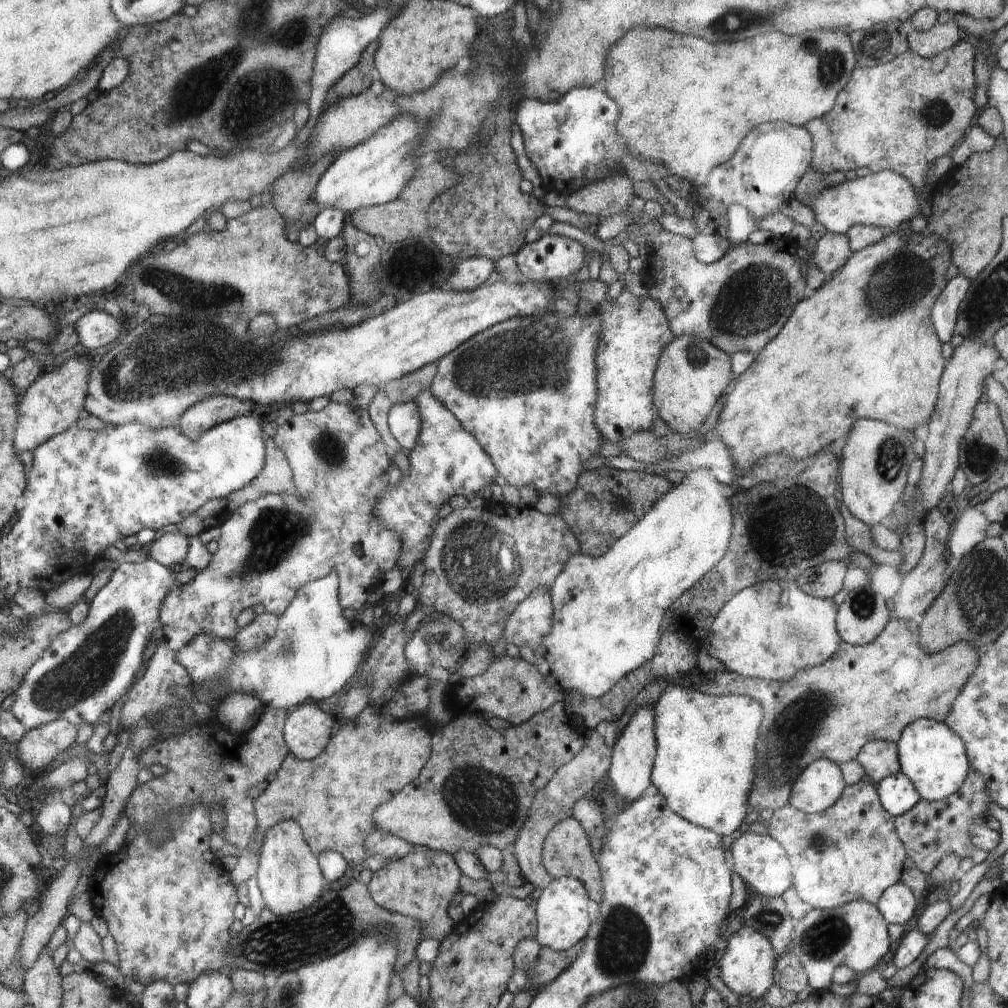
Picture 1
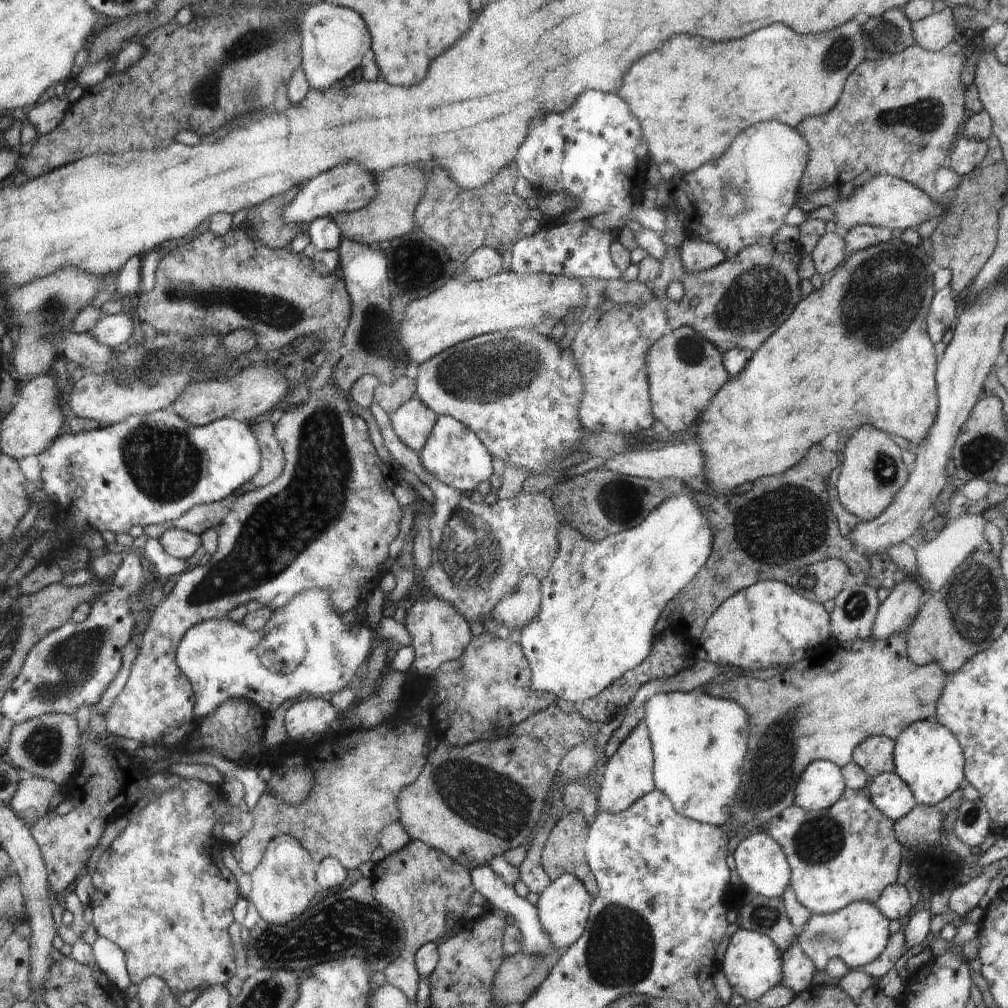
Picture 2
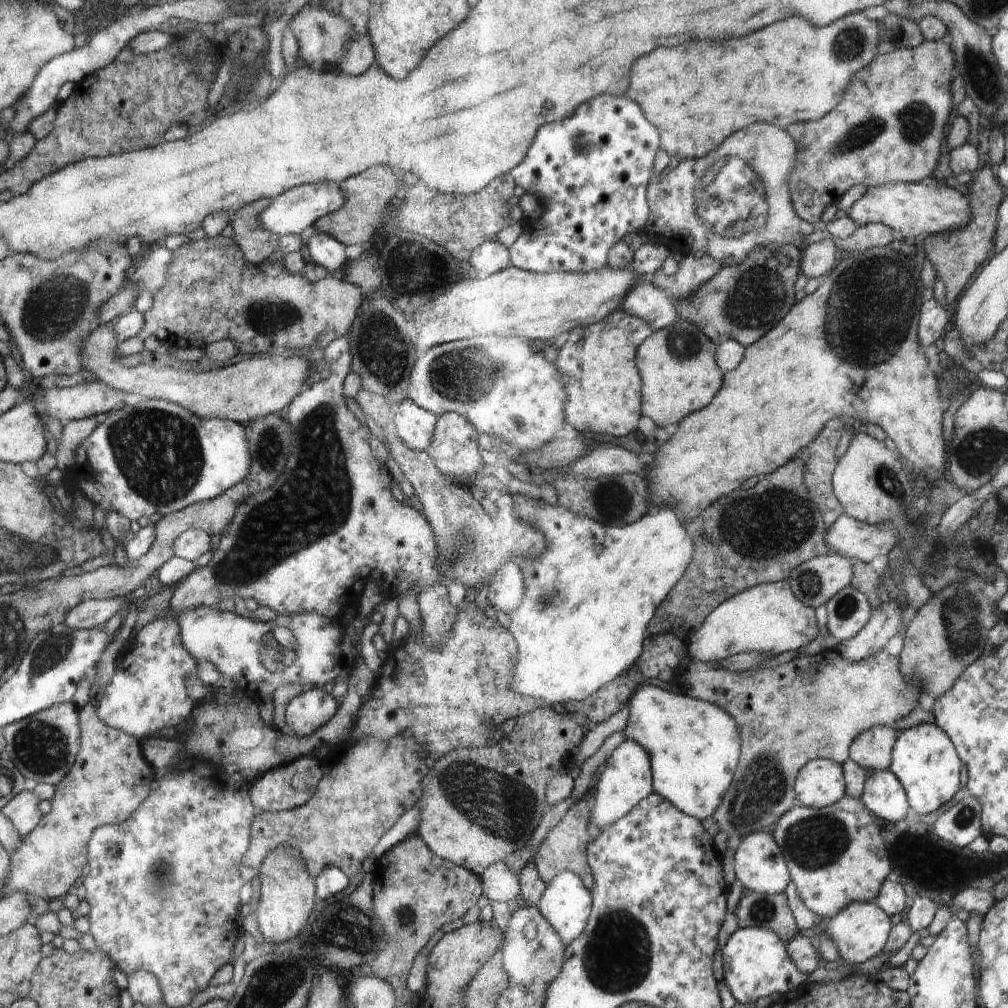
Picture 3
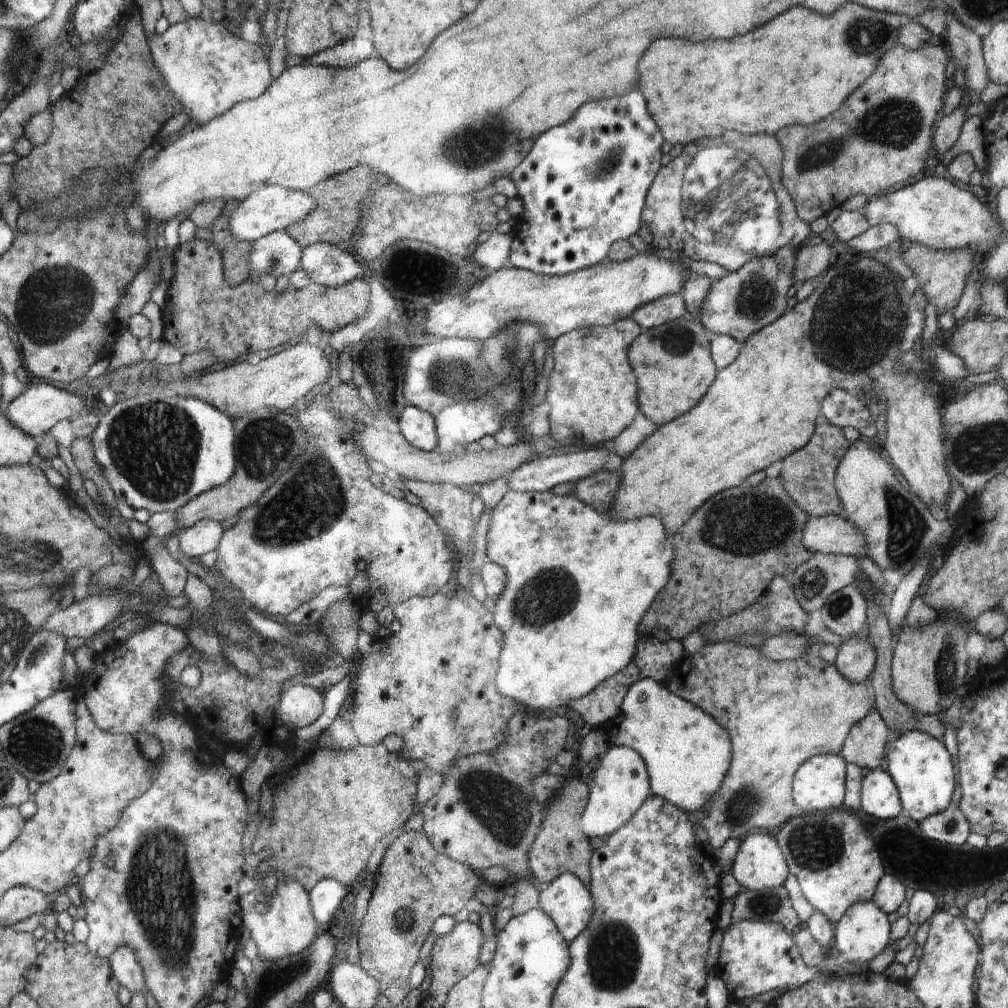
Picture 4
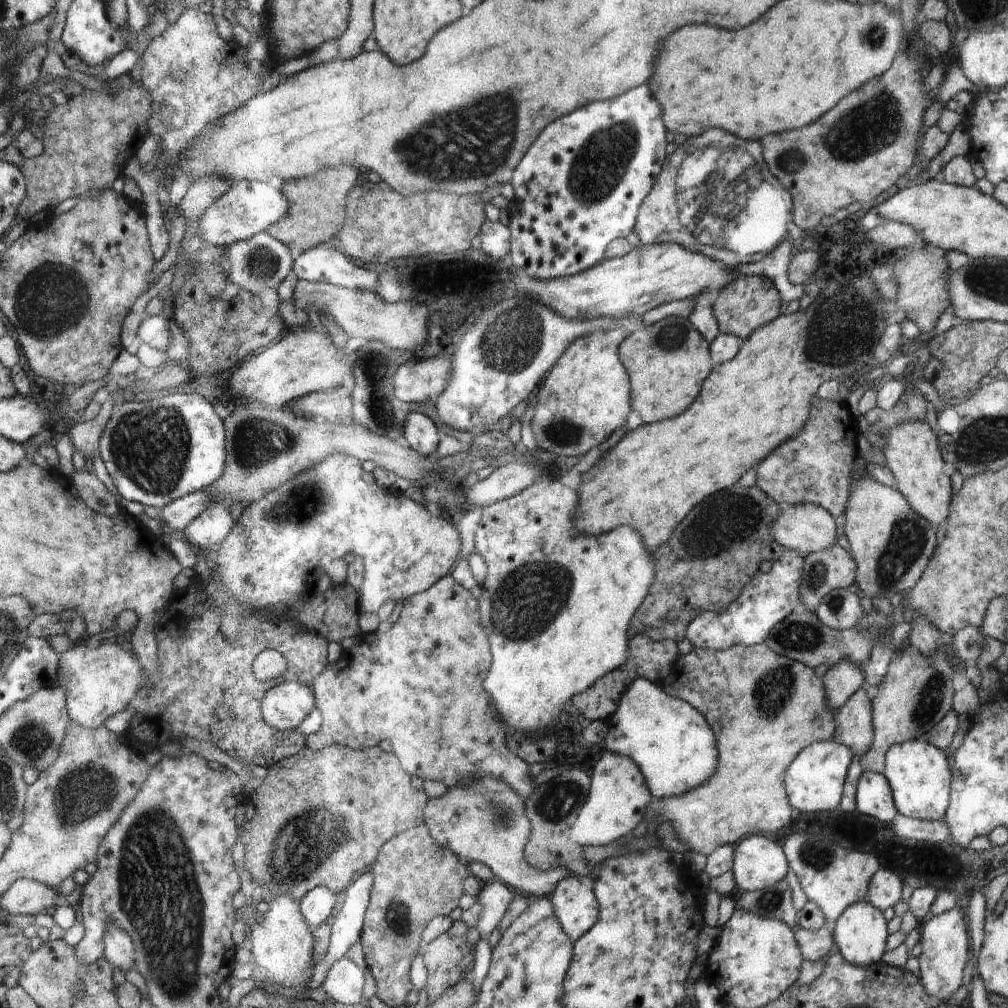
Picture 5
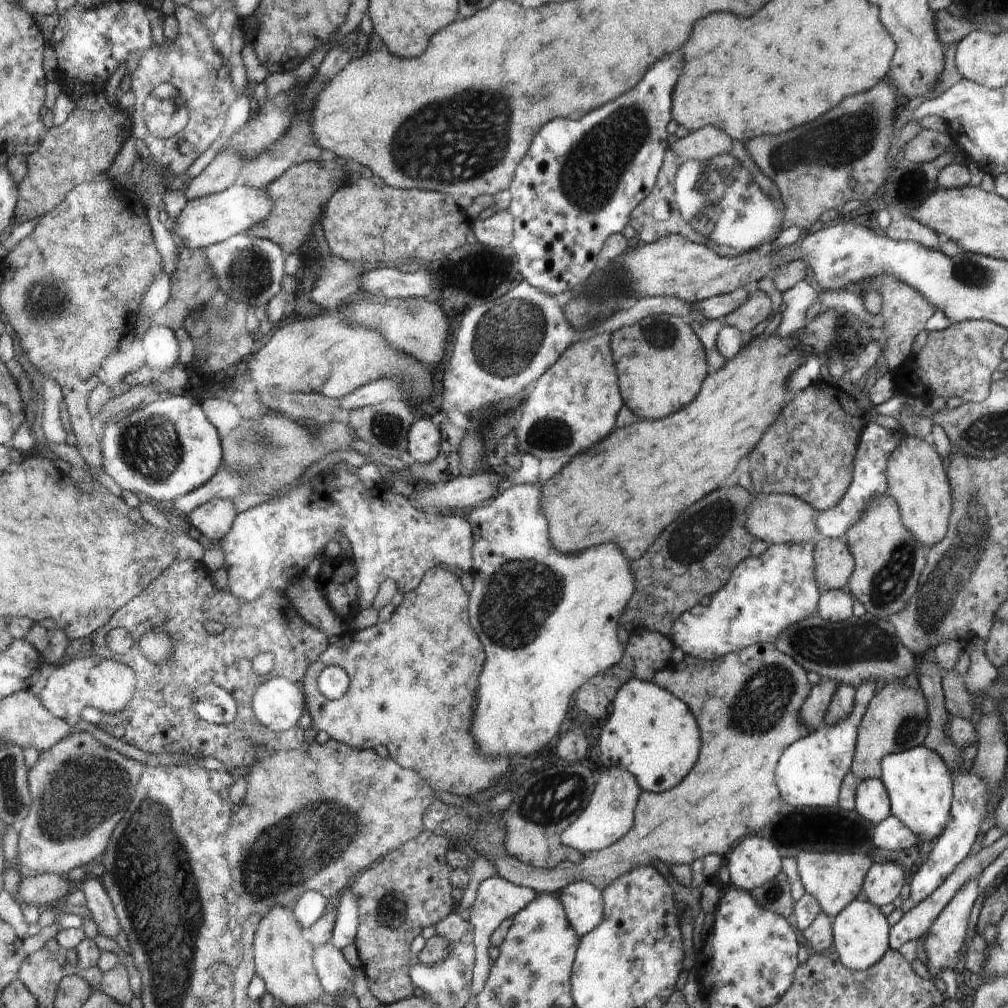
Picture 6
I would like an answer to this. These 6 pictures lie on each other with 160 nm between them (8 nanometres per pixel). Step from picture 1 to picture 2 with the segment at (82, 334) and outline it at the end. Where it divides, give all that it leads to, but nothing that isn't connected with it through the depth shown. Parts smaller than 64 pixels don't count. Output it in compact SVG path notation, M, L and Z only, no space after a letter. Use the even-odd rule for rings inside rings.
M104 314L102 320L94 327L92 334L104 345L113 350L128 344L128 338L134 326L126 314Z

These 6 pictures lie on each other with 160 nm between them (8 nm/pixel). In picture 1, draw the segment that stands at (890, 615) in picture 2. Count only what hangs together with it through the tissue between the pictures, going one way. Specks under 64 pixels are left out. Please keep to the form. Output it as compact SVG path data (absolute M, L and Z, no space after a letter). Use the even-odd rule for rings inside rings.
M939 509L930 510L930 514L925 516L922 523L926 534L925 548L922 551L923 556L918 565L904 576L898 592L893 596L894 610L890 612L890 618L898 617L899 619L915 620L924 616L930 605L942 592L947 583L947 578L952 572L953 565L946 558L952 525L946 522L946 518L944 518Z

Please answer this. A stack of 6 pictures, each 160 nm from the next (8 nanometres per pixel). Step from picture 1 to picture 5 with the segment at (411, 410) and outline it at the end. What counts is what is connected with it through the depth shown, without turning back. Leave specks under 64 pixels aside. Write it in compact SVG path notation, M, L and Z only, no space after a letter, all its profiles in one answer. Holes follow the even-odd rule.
M410 411L404 419L404 438L408 440L410 448L424 456L436 452L440 442L436 425L426 413Z

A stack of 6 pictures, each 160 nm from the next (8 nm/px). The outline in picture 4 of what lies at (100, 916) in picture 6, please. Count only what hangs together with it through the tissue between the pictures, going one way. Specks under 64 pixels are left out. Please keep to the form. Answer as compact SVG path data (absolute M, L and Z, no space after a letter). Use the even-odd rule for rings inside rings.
M120 947L108 959L120 986L132 993L141 992L144 995L148 993L142 967L131 948Z

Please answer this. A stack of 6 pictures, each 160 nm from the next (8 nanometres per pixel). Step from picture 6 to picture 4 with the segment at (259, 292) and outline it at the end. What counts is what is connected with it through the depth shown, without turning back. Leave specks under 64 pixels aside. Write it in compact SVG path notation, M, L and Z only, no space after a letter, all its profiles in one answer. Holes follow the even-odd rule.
M286 230L274 231L251 245L249 265L252 274L257 271L259 276L266 272L273 272L278 277L289 276L301 264L302 246Z

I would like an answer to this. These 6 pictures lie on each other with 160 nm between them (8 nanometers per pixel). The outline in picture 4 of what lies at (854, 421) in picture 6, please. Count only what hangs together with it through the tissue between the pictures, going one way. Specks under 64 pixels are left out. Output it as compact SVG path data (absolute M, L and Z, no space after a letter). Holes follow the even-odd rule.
M823 413L816 420L816 432L809 444L802 450L795 450L782 461L779 477L789 495L810 517L841 515L842 502L835 486L836 472L848 452L848 442L842 434L842 428L831 423Z

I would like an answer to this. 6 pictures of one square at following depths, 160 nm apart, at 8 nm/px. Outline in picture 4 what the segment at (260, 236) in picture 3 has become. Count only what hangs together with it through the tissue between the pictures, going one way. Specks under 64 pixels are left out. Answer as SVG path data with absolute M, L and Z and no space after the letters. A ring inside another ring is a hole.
M228 214L220 216L216 220L212 231L212 242L222 251L225 277L232 286L243 283L251 275L249 265L252 243L236 238L229 229Z

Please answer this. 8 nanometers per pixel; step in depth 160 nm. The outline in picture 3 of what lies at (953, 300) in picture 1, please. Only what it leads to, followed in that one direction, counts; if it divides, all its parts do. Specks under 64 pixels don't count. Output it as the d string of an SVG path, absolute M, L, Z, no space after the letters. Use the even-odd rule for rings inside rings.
M935 299L925 302L921 310L921 326L918 329L918 338L925 348L938 342L952 325L950 315Z

